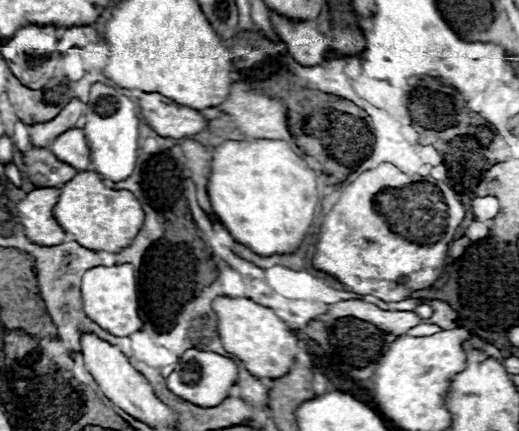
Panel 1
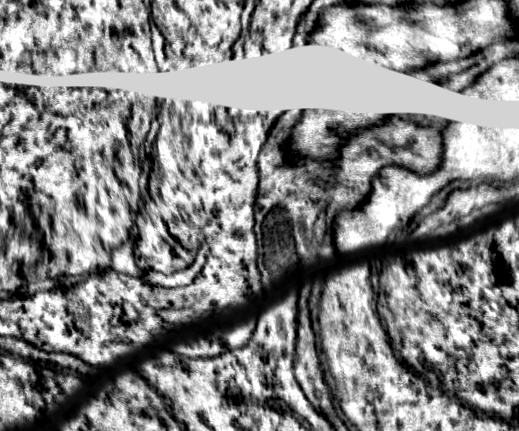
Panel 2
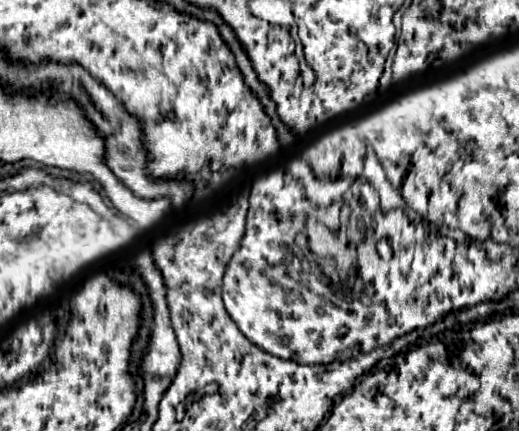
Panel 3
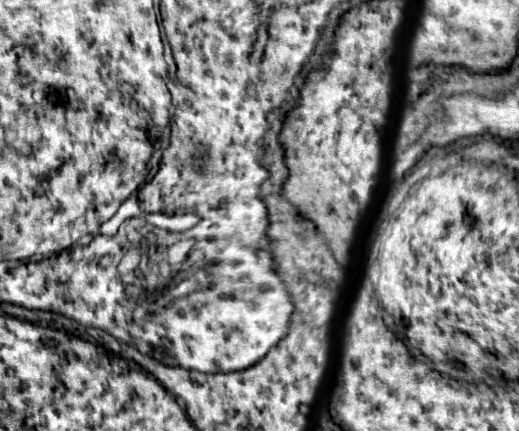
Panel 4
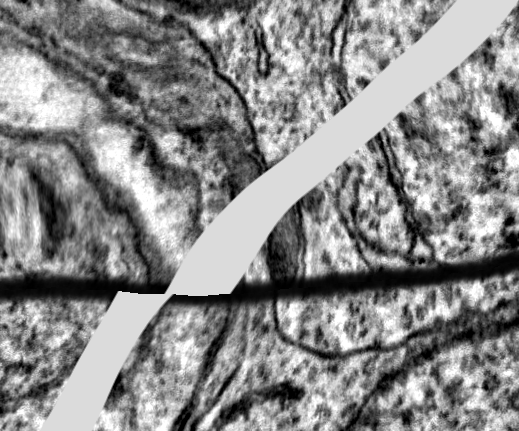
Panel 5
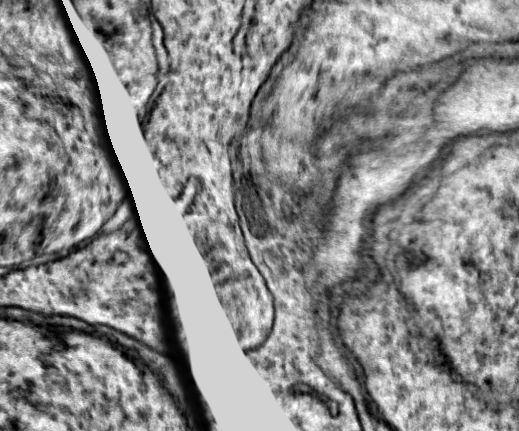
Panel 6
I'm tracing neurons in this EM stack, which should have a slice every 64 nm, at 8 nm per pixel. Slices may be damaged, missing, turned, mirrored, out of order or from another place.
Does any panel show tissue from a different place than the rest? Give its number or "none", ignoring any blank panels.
1

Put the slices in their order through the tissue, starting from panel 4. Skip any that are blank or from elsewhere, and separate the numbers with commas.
4, 3, 6, 2, 5

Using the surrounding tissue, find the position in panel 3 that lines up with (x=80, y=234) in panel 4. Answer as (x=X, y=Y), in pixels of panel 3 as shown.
(x=418, y=206)

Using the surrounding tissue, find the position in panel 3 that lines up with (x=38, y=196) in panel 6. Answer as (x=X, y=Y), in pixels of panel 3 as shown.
(x=479, y=160)

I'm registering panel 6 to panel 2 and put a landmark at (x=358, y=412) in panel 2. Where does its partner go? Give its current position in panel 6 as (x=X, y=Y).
(x=376, y=390)

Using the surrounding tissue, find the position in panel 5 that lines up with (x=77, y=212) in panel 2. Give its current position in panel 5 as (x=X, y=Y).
(x=462, y=239)

